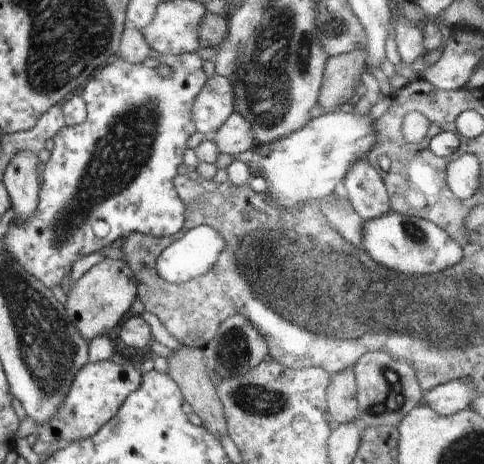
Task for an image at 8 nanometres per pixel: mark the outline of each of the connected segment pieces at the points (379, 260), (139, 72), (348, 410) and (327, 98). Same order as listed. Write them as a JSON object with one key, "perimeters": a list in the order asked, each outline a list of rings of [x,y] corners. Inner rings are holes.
{"perimeters":[[[[391,211],[380,218],[363,221],[364,251],[377,264],[382,264],[390,270],[410,274],[410,276],[420,276],[420,274],[432,274],[432,272],[442,272],[446,268],[452,268],[464,258],[466,248],[456,244],[456,241],[436,224],[419,220],[418,217],[401,216],[396,211]]],[[[192,52],[191,54],[160,54],[156,58],[147,57],[146,60],[138,62],[138,64],[130,64],[130,62],[121,60],[117,57],[111,59],[103,67],[100,67],[94,75],[84,84],[81,98],[84,100],[87,116],[83,124],[75,127],[63,127],[54,137],[54,148],[50,152],[49,160],[46,162],[44,172],[40,175],[40,191],[38,196],[38,205],[36,214],[30,216],[30,220],[12,220],[6,238],[4,238],[4,246],[8,252],[12,252],[12,256],[18,260],[18,263],[31,276],[38,278],[46,288],[51,289],[60,285],[65,276],[70,275],[72,264],[76,260],[80,260],[86,254],[96,253],[106,246],[117,245],[123,242],[130,232],[140,232],[147,236],[155,238],[163,238],[176,235],[180,232],[186,223],[187,208],[176,194],[176,190],[172,184],[172,178],[177,176],[176,170],[183,162],[183,156],[189,146],[189,139],[197,131],[194,122],[192,122],[192,104],[196,100],[196,96],[200,90],[204,88],[204,84],[209,80],[204,72],[204,61],[199,54]],[[161,65],[167,65],[171,68],[170,76],[159,76],[157,68]]],[[[346,368],[346,370],[331,376],[325,398],[327,412],[332,416],[332,420],[340,426],[357,420],[358,402],[353,368]]],[[[356,48],[354,52],[329,57],[319,92],[317,105],[324,114],[339,112],[342,104],[351,102],[365,72],[367,51]]]]}

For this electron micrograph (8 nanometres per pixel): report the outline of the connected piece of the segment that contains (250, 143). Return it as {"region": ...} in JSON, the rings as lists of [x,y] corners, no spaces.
{"region":[[[233,113],[212,136],[218,152],[234,157],[235,154],[254,149],[254,136],[240,114]]]}

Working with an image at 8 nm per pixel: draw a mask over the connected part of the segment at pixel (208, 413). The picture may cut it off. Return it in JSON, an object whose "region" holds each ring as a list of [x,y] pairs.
{"region":[[[178,346],[173,350],[174,354],[168,359],[168,375],[180,388],[183,400],[190,404],[194,414],[202,420],[202,425],[207,432],[210,432],[218,440],[222,440],[227,435],[227,422],[224,416],[222,402],[216,392],[216,387],[208,376],[207,367],[203,362],[203,350],[200,348]]]}

